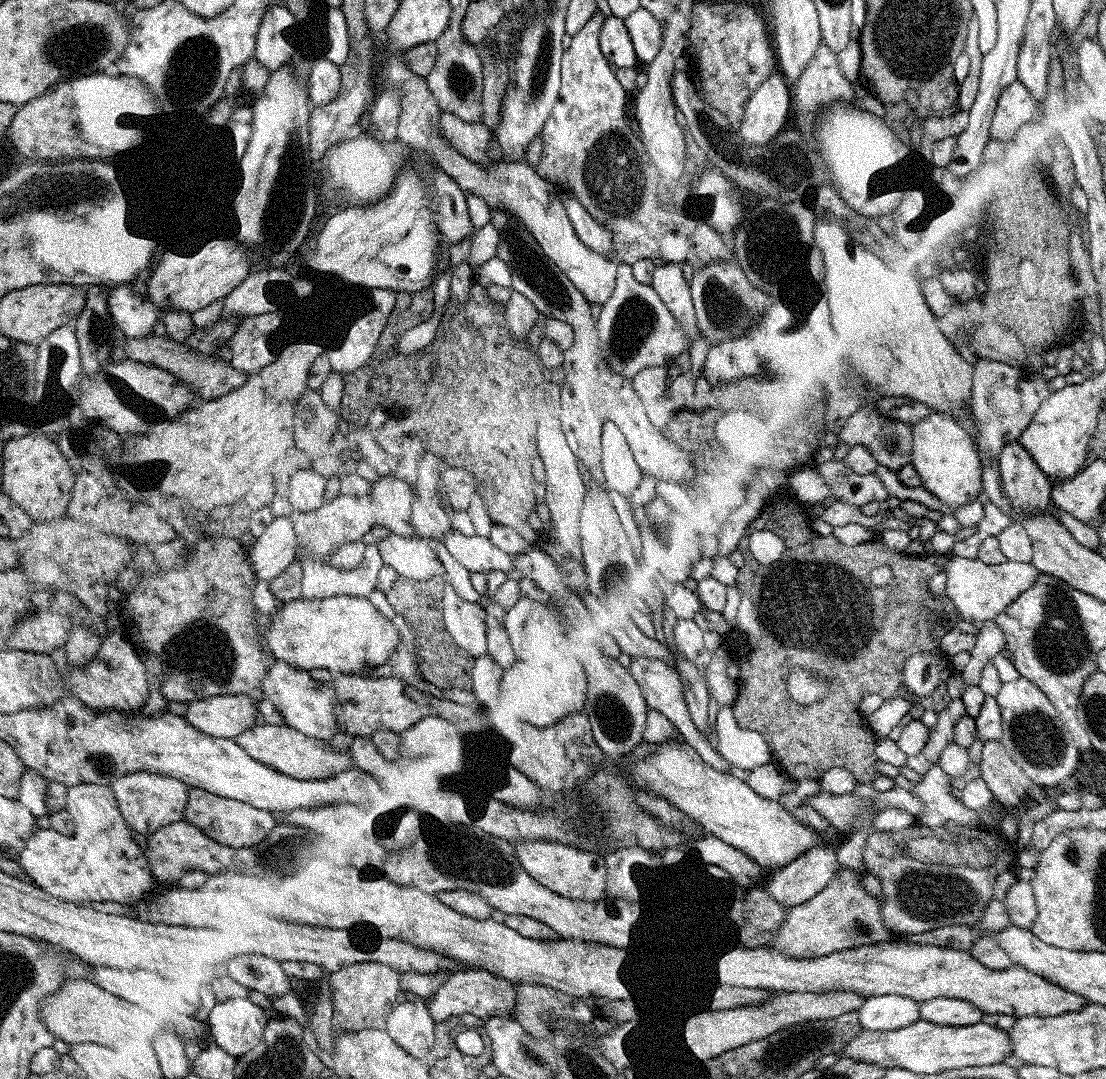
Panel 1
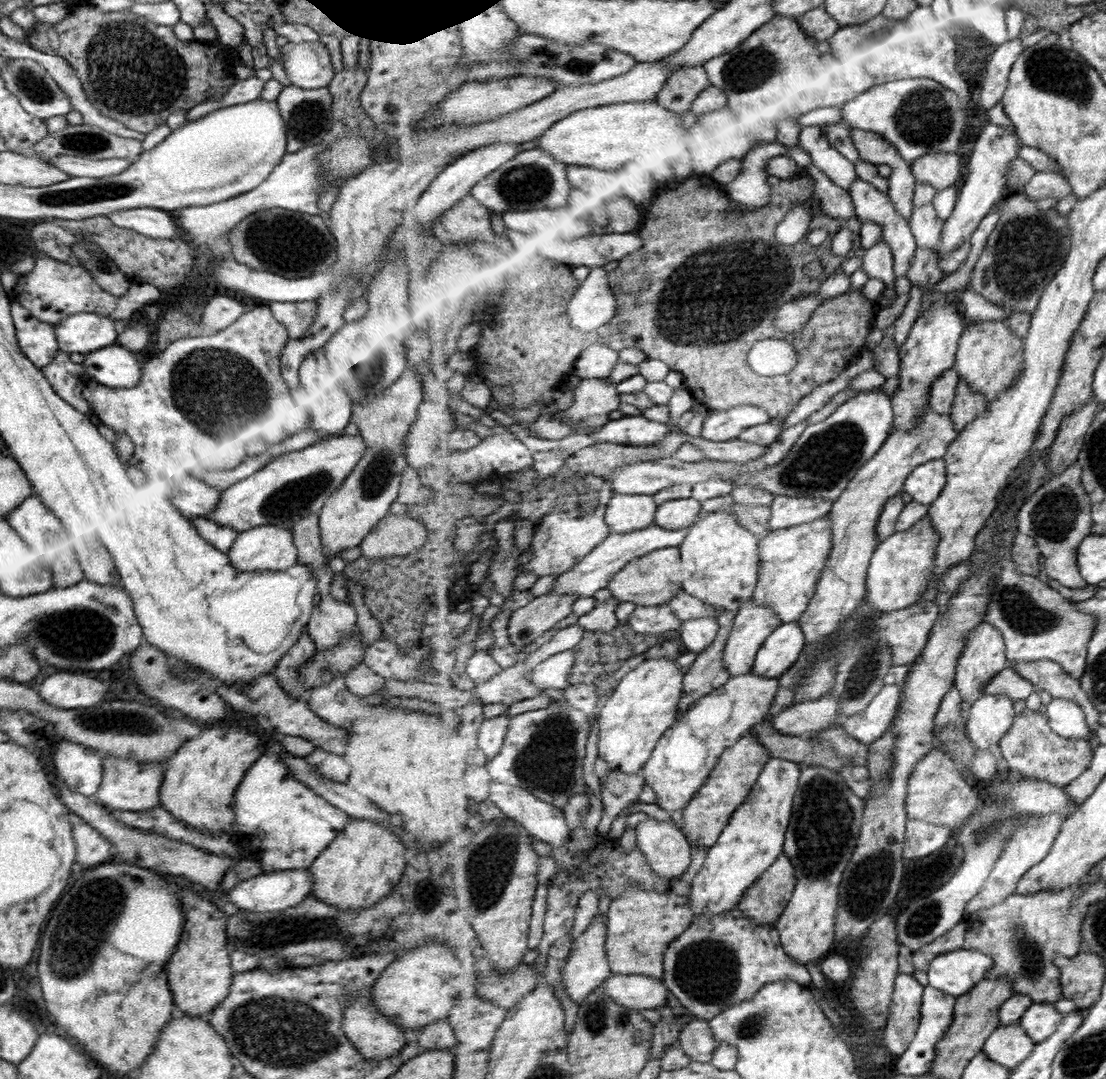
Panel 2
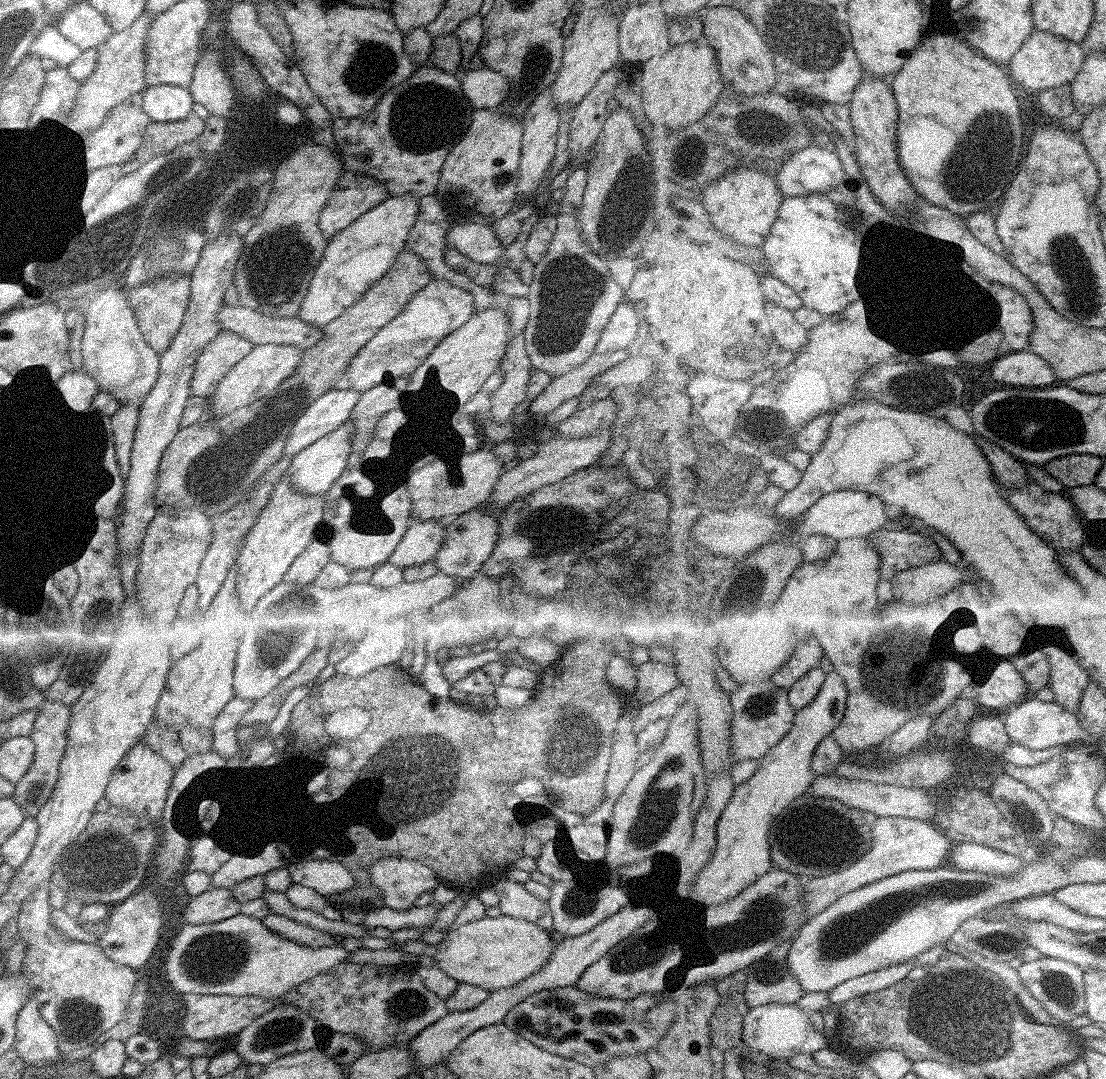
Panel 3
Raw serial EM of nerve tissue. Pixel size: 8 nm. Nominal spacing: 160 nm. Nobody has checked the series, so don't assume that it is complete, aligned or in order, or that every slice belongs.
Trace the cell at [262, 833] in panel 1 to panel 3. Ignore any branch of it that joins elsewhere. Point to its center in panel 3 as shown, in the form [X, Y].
[353, 194]

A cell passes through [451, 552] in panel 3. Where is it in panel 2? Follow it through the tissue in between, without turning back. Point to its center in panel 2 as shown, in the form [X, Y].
[627, 512]

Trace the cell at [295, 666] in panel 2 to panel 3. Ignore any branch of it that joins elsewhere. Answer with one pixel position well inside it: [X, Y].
[811, 437]

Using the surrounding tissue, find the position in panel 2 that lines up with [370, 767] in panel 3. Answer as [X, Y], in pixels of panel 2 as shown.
[758, 310]

